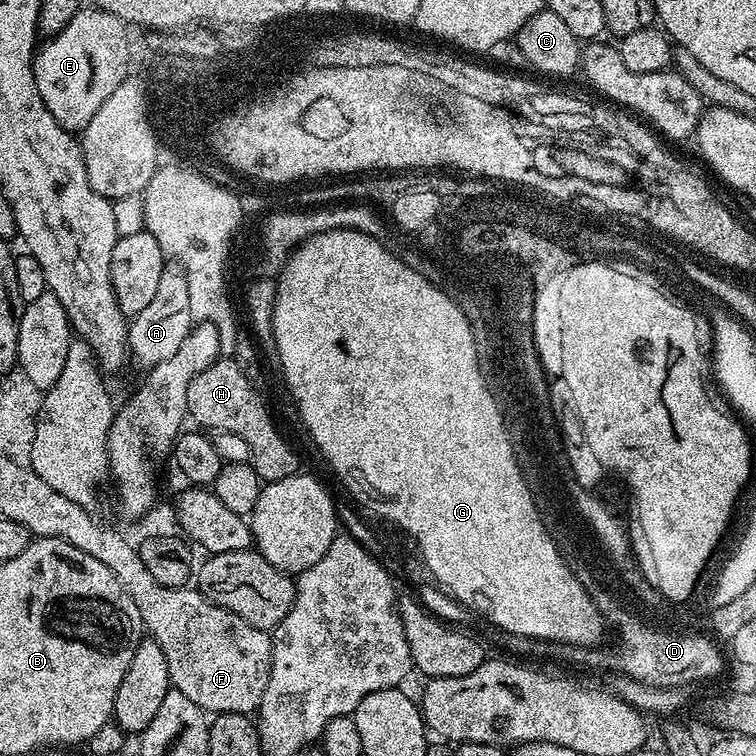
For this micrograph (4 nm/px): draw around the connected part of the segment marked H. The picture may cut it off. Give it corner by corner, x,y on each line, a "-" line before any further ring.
218,359
209,368
197,372
186,390
188,416
196,419
201,429
219,430
238,434
250,446
251,466
260,475
261,481
281,480
301,471
300,460
278,425
272,421
264,400
257,389
246,380
245,375
227,359

